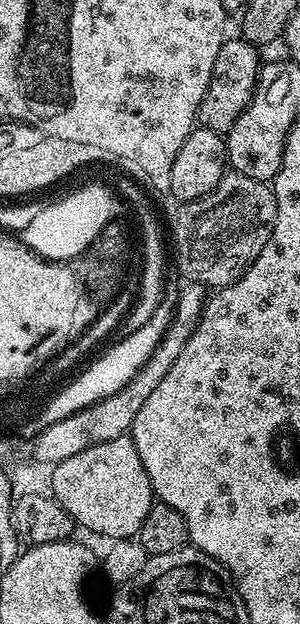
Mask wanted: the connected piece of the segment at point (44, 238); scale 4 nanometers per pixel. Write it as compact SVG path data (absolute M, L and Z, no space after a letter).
M92 183L89 187L80 187L77 191L62 196L57 203L52 203L49 207L41 206L37 210L34 221L30 221L30 225L23 228L23 246L47 261L74 259L95 241L107 223L118 217L116 215L120 207L121 200L111 186L103 187L100 183Z

